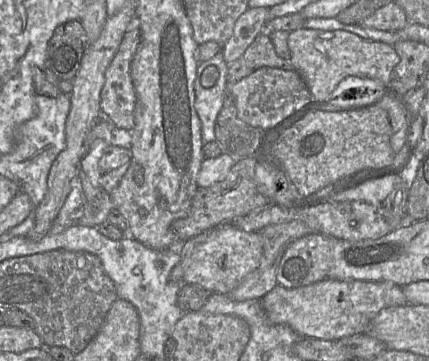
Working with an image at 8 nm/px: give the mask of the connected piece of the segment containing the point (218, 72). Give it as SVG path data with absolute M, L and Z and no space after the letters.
M221 52L199 62L194 81L195 110L201 121L203 144L215 141L217 116L227 95L228 64Z

